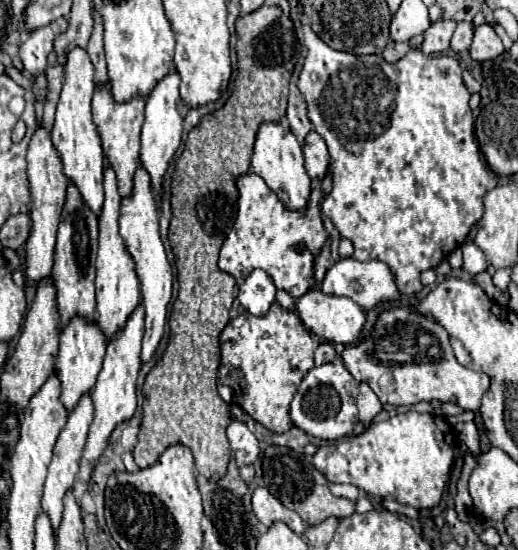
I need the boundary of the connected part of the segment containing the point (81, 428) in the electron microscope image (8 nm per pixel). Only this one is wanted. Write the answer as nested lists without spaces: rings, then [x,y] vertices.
[[[84,394],[78,400],[78,404],[74,406],[74,410],[68,414],[68,422],[66,422],[66,426],[62,428],[62,432],[56,440],[54,456],[52,456],[52,462],[48,466],[48,476],[46,476],[46,484],[44,484],[44,496],[42,496],[42,510],[48,512],[54,528],[58,528],[58,524],[62,520],[62,498],[64,498],[66,490],[72,488],[74,478],[78,474],[80,458],[82,458],[82,450],[84,450],[84,444],[86,444],[86,436],[88,436],[88,428],[92,424],[92,418],[94,418],[94,404],[92,404],[90,394]]]

